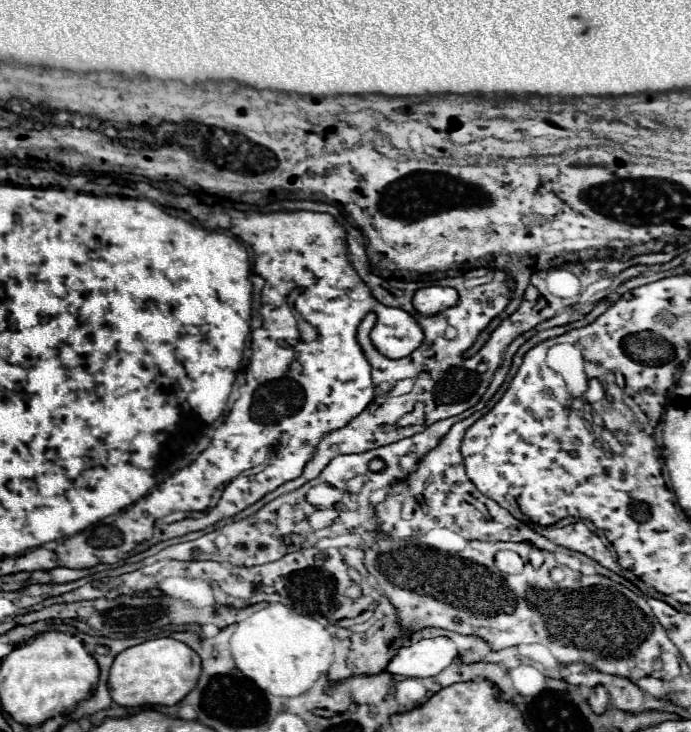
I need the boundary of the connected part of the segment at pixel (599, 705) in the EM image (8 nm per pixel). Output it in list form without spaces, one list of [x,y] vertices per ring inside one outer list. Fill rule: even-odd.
[[[595,685],[589,693],[589,705],[595,713],[603,713],[609,707],[609,693],[603,685]]]

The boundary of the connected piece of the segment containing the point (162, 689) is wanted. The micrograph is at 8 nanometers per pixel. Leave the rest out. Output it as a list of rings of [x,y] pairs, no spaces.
[[[161,637],[161,639],[149,639],[147,643],[139,643],[135,647],[129,647],[121,651],[109,671],[109,691],[115,703],[123,707],[141,707],[141,705],[175,705],[179,703],[195,685],[201,673],[201,657],[183,641],[177,641],[173,637]]]

